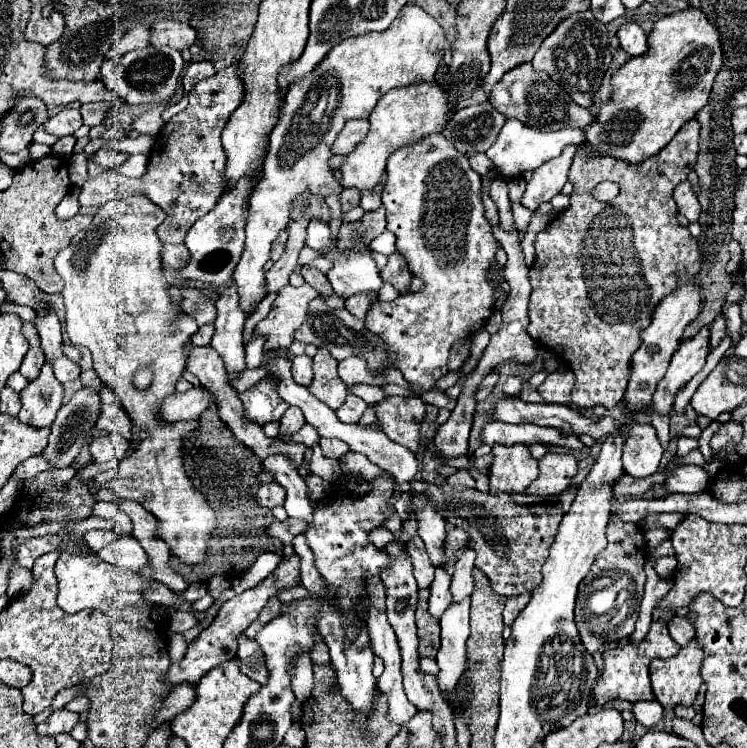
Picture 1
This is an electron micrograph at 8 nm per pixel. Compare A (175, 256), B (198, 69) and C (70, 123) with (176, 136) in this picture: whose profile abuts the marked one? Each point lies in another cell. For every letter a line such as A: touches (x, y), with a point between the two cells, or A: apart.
A: touches (173, 243)
B: touches (200, 81)
C: apart

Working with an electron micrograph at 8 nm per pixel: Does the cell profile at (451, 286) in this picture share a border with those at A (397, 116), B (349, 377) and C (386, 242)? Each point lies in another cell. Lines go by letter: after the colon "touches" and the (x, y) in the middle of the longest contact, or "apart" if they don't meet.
A: touches (405, 146)
B: touches (402, 375)
C: touches (394, 236)

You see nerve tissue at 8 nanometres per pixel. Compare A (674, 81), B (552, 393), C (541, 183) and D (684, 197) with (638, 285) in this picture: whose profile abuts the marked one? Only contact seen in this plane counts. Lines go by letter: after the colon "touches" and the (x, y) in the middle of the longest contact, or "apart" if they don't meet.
A: touches (645, 158)
B: touches (574, 381)
C: touches (570, 163)
D: touches (673, 198)

